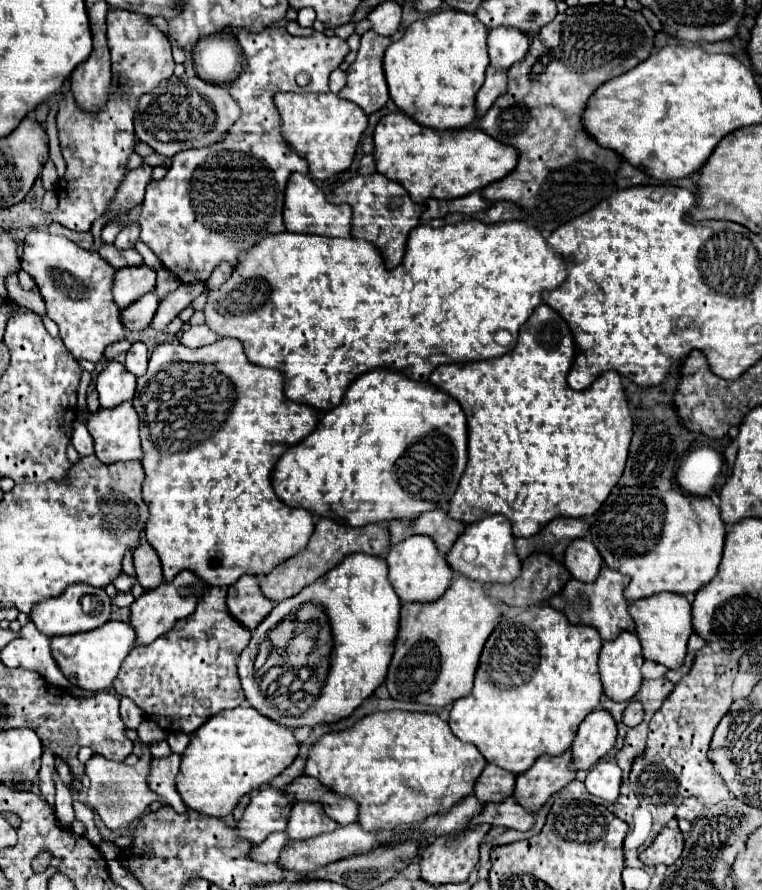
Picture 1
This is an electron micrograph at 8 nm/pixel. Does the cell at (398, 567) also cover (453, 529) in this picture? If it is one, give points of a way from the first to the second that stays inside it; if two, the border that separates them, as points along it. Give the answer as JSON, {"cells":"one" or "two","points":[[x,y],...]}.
{"cells":"two","points":[[403,539],[406,539],[411,535],[424,535],[432,537],[432,540],[435,540],[435,543],[438,545],[439,551],[443,555],[445,555]]}

